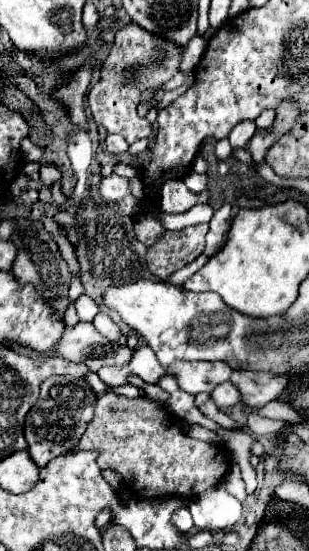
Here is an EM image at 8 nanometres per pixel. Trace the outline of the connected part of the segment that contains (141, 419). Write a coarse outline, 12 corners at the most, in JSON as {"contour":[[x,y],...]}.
{"contour":[[98,396],[74,450],[142,498],[198,496],[230,468],[156,400]]}

